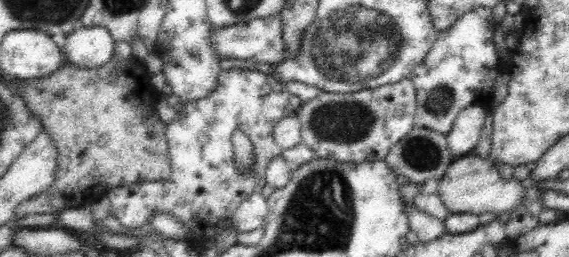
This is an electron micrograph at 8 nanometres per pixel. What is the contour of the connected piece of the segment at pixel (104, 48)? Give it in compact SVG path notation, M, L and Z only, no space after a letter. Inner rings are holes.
M82 25L68 34L62 53L69 64L89 69L98 68L114 55L114 43L106 27Z

